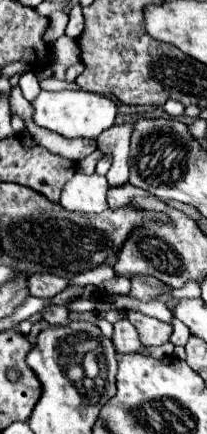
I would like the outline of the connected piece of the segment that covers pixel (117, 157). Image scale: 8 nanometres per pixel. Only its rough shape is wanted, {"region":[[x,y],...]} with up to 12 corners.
{"region":[[130,123],[112,125],[98,149],[112,157],[106,173],[110,187],[128,181]]}

